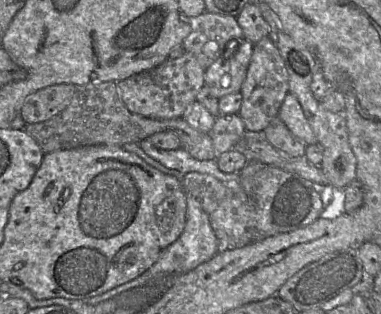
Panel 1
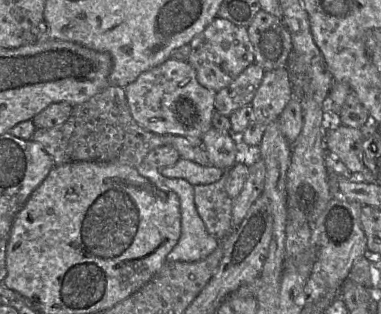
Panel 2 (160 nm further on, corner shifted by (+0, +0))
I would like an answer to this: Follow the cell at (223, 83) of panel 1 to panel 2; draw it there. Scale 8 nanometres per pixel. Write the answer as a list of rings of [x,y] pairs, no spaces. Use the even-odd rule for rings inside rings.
[[[256,62],[250,64],[228,86],[215,93],[215,110],[229,118],[239,108],[251,105],[264,73]]]

